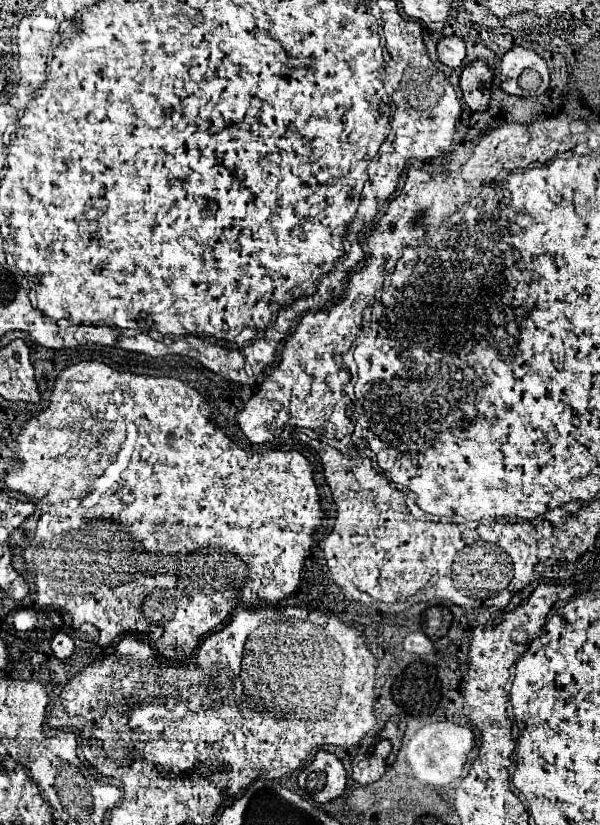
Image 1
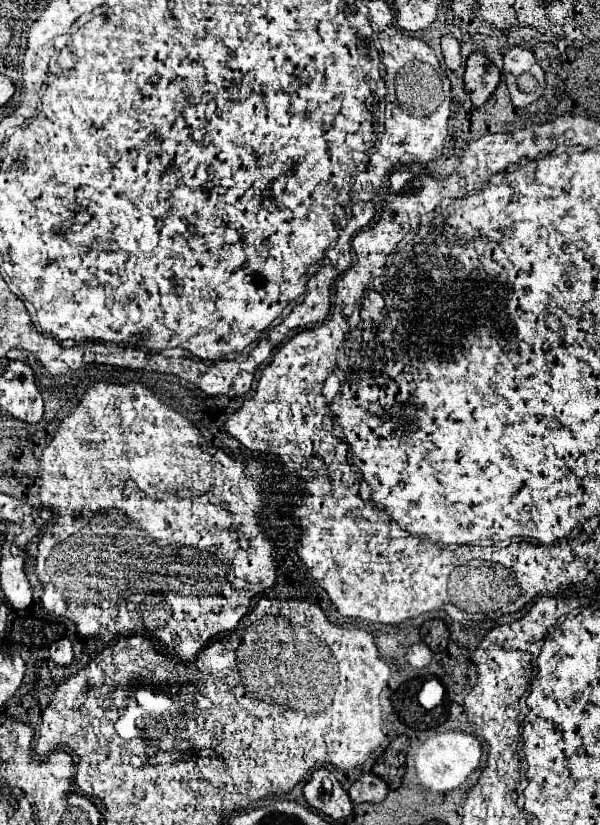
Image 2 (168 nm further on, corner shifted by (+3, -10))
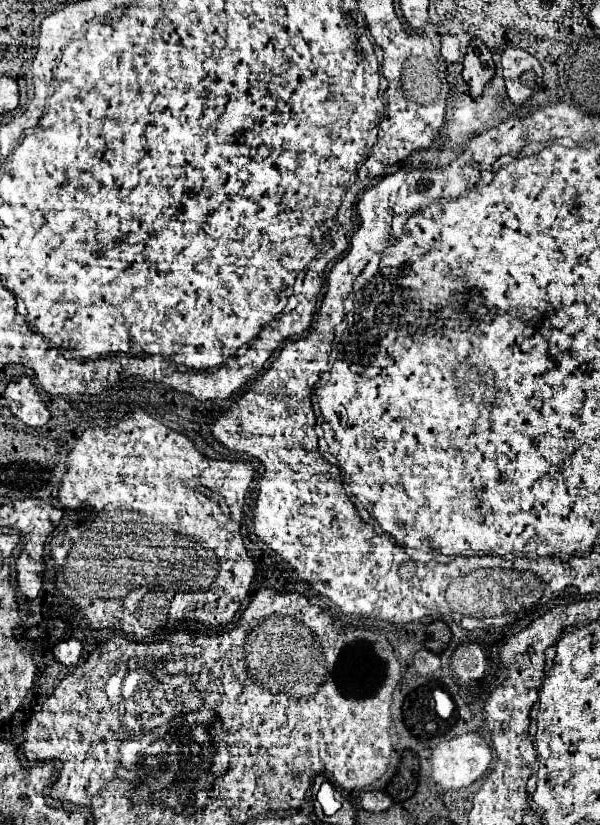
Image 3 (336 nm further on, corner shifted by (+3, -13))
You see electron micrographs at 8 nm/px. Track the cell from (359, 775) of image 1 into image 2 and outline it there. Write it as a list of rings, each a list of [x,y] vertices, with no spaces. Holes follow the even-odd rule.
[[[364,773],[360,775],[358,781],[352,783],[348,795],[354,803],[378,803],[386,797],[388,793],[388,785],[384,779],[380,779],[378,775],[374,773]]]

